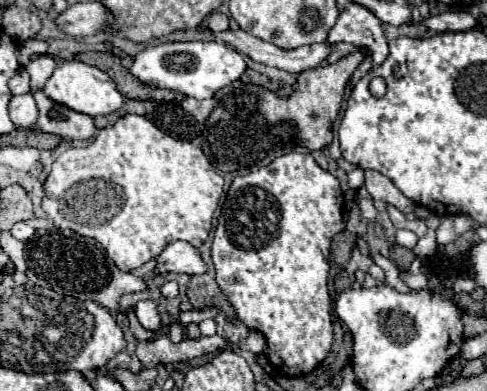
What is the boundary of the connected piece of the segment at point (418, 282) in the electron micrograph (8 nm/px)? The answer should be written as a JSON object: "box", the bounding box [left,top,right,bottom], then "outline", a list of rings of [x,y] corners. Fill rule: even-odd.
{"box":[401,270,427,290],"outline":[[[401,270],[401,277],[403,282],[409,286],[409,288],[413,288],[413,290],[417,290],[417,288],[427,288],[427,278],[425,278],[425,274],[411,274],[407,270]]]}

